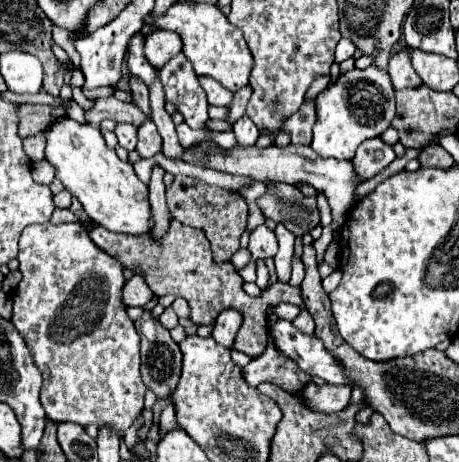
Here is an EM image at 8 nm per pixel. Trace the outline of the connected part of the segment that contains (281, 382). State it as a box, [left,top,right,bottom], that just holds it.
[242,336,312,394]

